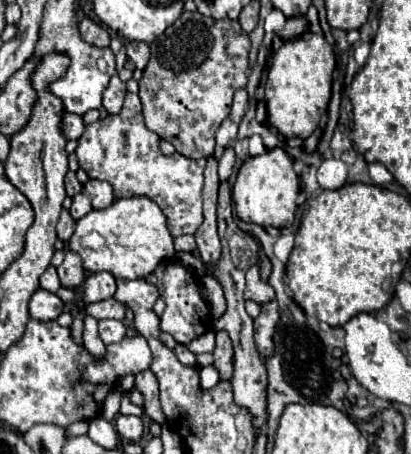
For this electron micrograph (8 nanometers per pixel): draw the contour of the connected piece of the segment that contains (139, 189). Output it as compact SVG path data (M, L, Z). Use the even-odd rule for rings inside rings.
M127 93L121 113L107 115L85 127L83 137L77 141L75 155L79 153L79 167L91 179L109 181L117 199L121 197L149 197L167 217L167 227L177 235L195 233L203 223L201 189L205 159L189 159L179 153L163 155L159 149L159 137L143 125L139 95Z

